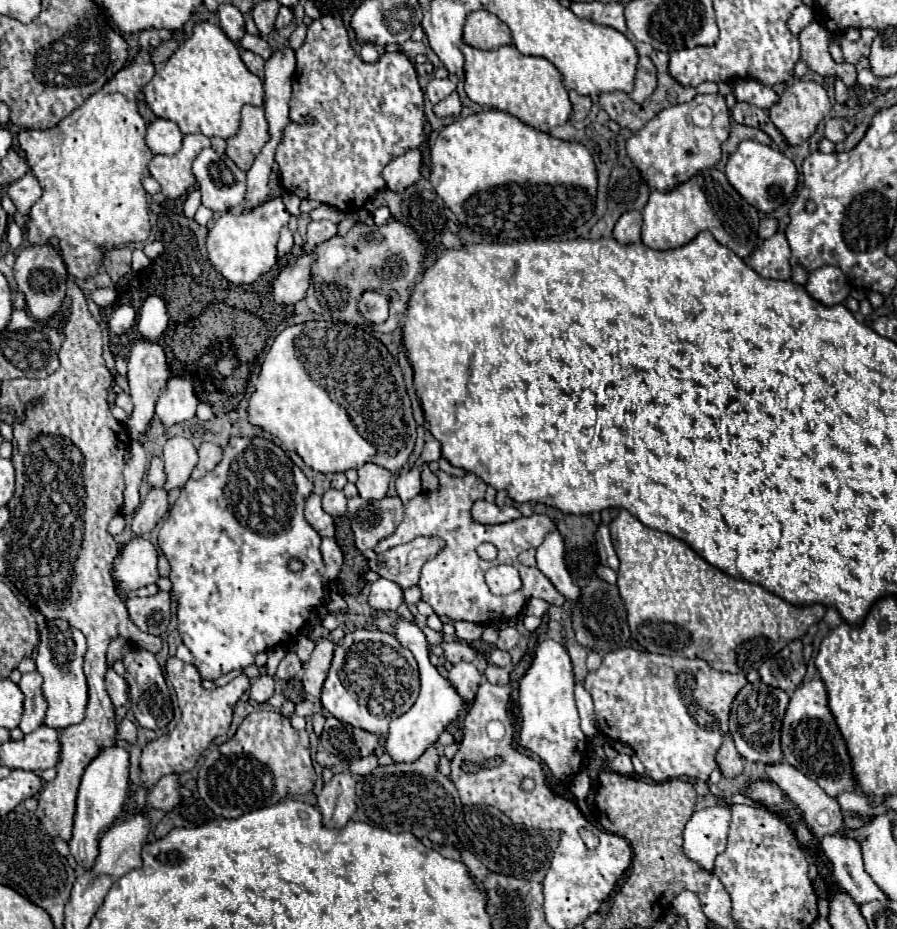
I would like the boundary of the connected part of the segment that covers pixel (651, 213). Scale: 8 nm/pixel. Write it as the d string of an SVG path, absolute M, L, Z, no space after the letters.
M708 168L702 170L698 174L694 174L690 180L678 184L676 188L668 190L668 192L660 192L660 190L652 190L648 204L642 210L644 216L644 224L642 224L642 242L648 248L654 250L670 250L670 248L678 248L688 244L700 230L708 230L722 246L730 248L736 256L746 258L748 254L754 252L754 248L758 246L760 238L758 238L758 210L754 206L750 206L726 180L724 172L720 172L718 168Z

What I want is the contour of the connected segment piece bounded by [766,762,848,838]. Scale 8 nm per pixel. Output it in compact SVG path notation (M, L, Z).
M786 762L766 766L766 774L768 774L768 778L770 778L772 782L776 782L776 784L784 790L784 794L798 806L798 810L802 812L806 824L814 830L814 834L816 834L818 838L822 838L822 836L826 836L826 834L844 836L844 834L848 832L848 828L846 828L846 824L844 824L844 814L842 814L840 804L838 804L834 798L826 796L826 792L822 792L822 788L818 788L818 784L814 784L814 780L810 780L808 776L804 776L802 772L798 772L796 768L792 768L792 766L786 764Z

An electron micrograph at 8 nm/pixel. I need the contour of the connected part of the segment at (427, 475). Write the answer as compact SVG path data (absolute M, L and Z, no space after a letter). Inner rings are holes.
M428 466L422 470L422 488L424 492L434 491L439 487L438 478L428 470Z

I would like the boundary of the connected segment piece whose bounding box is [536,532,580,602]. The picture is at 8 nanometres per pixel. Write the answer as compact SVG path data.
M552 532L546 536L546 540L538 546L536 552L538 570L554 584L554 588L566 598L566 600L578 600L580 588L572 582L566 564L564 564L564 542L558 532Z

